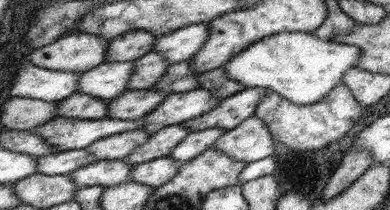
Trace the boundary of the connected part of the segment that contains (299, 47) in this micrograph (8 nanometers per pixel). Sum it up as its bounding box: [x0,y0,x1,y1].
[222,32,362,104]

